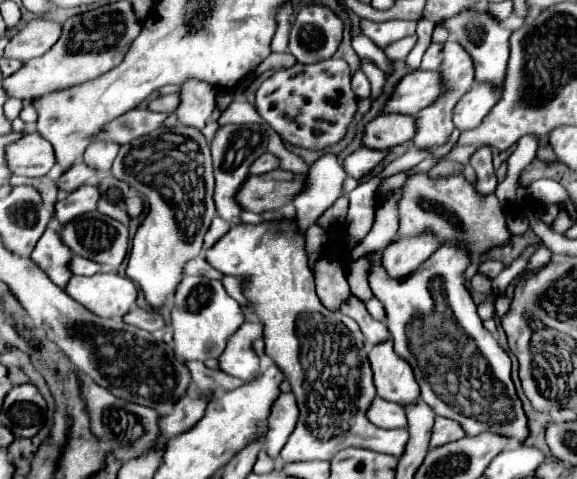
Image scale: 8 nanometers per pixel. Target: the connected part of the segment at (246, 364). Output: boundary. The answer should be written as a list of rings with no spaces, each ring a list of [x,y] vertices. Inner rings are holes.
[[[246,321],[230,339],[228,347],[220,355],[220,369],[238,379],[252,381],[260,375],[260,357],[252,351],[252,341],[262,335],[262,325]]]

